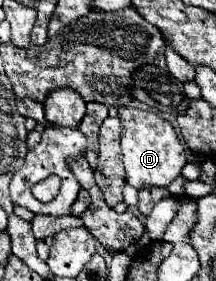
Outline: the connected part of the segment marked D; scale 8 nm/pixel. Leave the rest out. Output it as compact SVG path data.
M119 108L121 128L121 148L123 148L123 164L127 170L127 184L133 188L145 186L161 186L167 188L187 164L187 150L181 144L175 128L157 116L155 112L139 110L139 108Z

